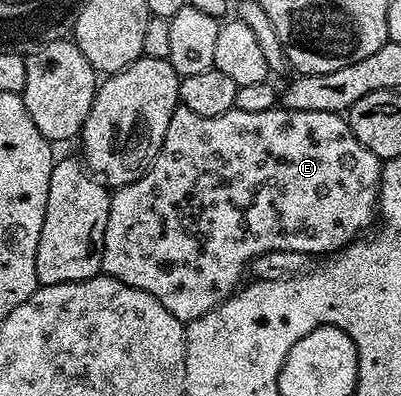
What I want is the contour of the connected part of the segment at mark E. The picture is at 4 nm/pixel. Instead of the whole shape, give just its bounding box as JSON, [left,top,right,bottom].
[101,107,382,323]

